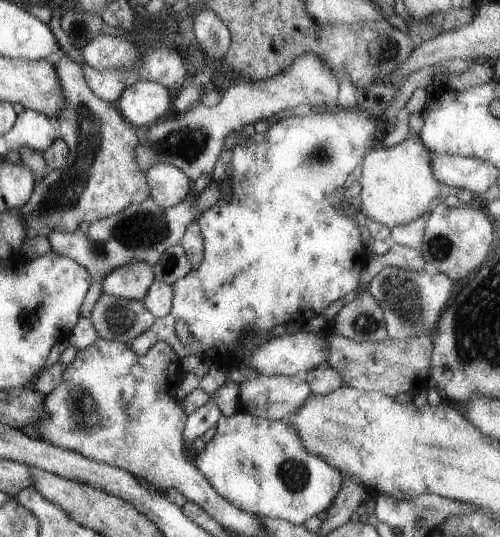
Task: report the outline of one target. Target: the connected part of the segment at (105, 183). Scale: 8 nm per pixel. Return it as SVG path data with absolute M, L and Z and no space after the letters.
M62 54L56 61L55 70L65 97L64 107L57 117L57 131L58 137L64 139L69 147L69 156L62 167L48 171L34 184L29 200L19 208L20 217L28 231L26 237L29 238L36 235L47 236L51 231L73 234L80 229L82 221L89 221L91 224L96 220L116 215L128 205L148 199L150 193L145 173L135 160L139 138L134 127L122 117L115 105L94 95L83 76L82 63L76 63L76 60Z

